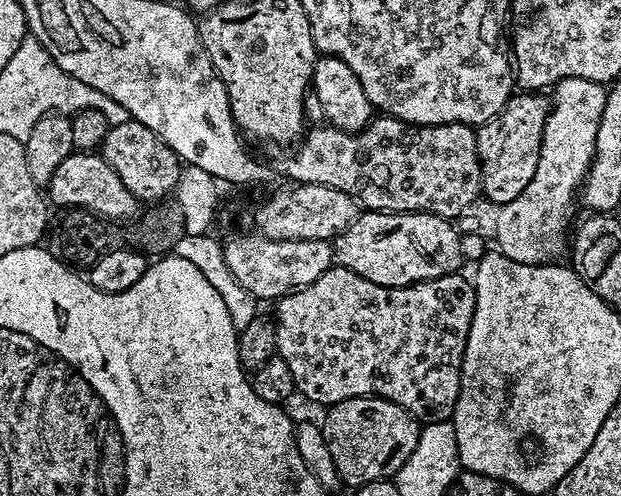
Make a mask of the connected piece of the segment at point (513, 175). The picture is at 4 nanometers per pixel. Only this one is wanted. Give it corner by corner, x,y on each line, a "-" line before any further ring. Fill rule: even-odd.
522,90
510,97
504,110
500,114
496,114
496,118
477,125
476,150
482,167
482,196
490,199
494,206
507,204
512,199
519,197
520,192
524,190
528,182
531,182
541,156
541,138
550,112
551,101
545,95
534,90

